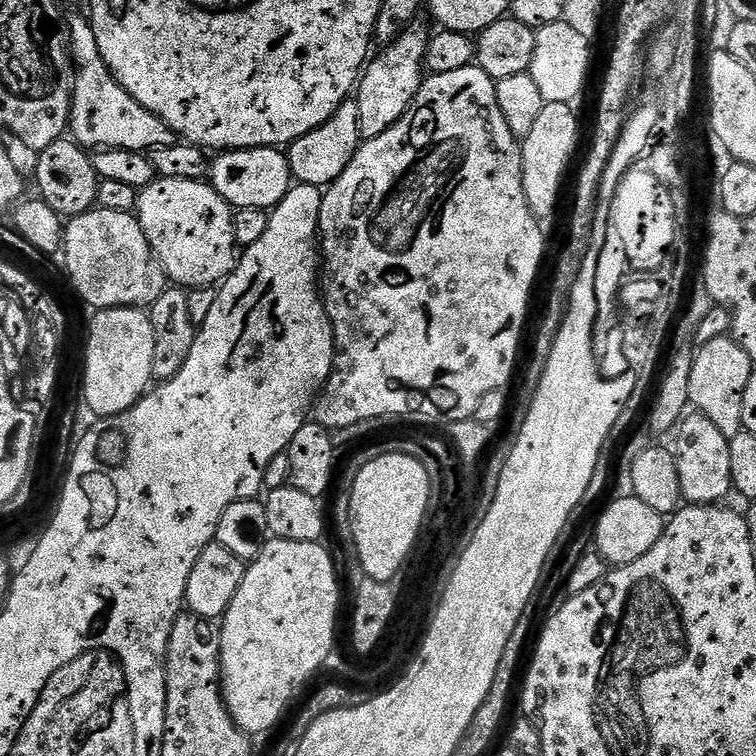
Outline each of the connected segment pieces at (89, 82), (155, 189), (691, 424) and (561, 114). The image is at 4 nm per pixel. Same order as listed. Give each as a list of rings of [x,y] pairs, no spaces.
[[[72,14],[72,17],[70,18],[67,17],[67,20],[66,20],[66,27],[70,33],[70,51],[71,51],[72,58],[74,61],[74,87],[72,89],[72,115],[70,117],[71,139],[75,140],[76,143],[79,144],[80,147],[85,150],[99,150],[102,148],[113,148],[114,150],[130,150],[131,152],[143,152],[145,154],[150,154],[153,152],[155,148],[161,148],[162,146],[174,146],[178,142],[178,137],[176,135],[176,132],[174,130],[170,130],[170,126],[166,126],[166,122],[162,122],[162,118],[158,118],[158,114],[150,114],[150,110],[146,110],[146,106],[142,106],[142,102],[134,102],[134,98],[130,98],[130,94],[126,94],[126,90],[120,85],[118,81],[115,80],[115,78],[113,78],[111,70],[108,69],[108,67],[106,66],[106,62],[104,61],[104,59],[102,58],[102,54],[98,50],[98,42],[94,38],[94,30],[92,29],[91,19],[89,19],[87,15],[84,15],[84,16],[76,16],[76,15],[80,15],[80,14]]]
[[[182,178],[153,179],[145,188],[139,189],[134,215],[150,242],[153,254],[164,268],[165,277],[173,285],[185,290],[210,288],[219,285],[235,268],[238,247],[236,248],[236,224],[232,221],[234,209],[212,189],[211,183]]]
[[[699,414],[685,415],[677,423],[674,435],[676,435],[674,455],[683,499],[688,504],[720,504],[723,496],[733,491],[728,445],[730,437],[722,434],[722,430],[718,430],[718,426],[710,422],[710,418]]]
[[[554,102],[545,104],[542,114],[538,114],[538,122],[530,129],[530,134],[523,137],[520,157],[522,158],[522,186],[526,194],[526,202],[537,218],[552,216],[556,212],[556,203],[560,200],[560,187],[564,184],[564,175],[572,164],[572,155],[580,144],[580,120],[576,117],[575,107],[571,103]]]

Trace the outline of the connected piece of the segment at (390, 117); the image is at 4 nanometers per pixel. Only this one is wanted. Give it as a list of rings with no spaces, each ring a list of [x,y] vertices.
[[[417,22],[383,49],[381,56],[373,55],[365,67],[354,92],[358,102],[358,130],[364,140],[378,138],[406,114],[418,90],[424,85],[426,69],[424,59],[428,50],[429,29]]]

